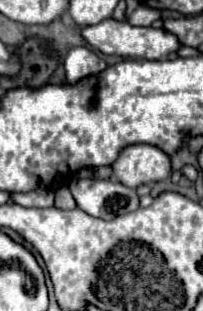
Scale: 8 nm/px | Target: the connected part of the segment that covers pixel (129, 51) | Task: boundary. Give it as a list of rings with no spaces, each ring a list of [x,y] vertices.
[[[108,17],[106,21],[100,21],[98,25],[86,25],[86,29],[80,29],[84,41],[98,49],[104,55],[120,55],[120,57],[130,57],[130,59],[166,59],[168,53],[178,51],[180,43],[178,39],[164,31],[164,29],[154,29],[154,27],[136,27],[130,25],[128,21],[118,21],[114,17]]]

